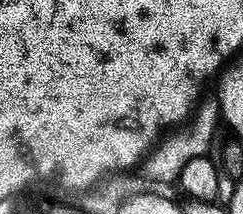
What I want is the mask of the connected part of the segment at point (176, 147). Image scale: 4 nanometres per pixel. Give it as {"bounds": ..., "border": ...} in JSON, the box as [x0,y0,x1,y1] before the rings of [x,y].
{"bounds":[116,93,220,197],"border":[[[214,93],[203,96],[198,103],[198,117],[200,125],[196,131],[192,129],[176,129],[168,137],[163,136],[154,146],[153,149],[141,160],[137,166],[136,175],[125,174],[116,183],[116,189],[119,196],[132,196],[133,193],[158,194],[160,197],[172,197],[176,189],[175,185],[179,180],[182,167],[192,158],[205,156],[210,150],[210,143],[216,131],[216,125],[220,123],[220,101]]]}

